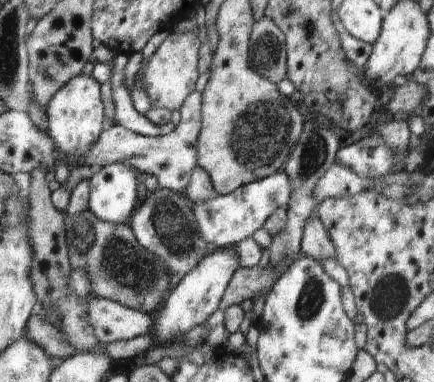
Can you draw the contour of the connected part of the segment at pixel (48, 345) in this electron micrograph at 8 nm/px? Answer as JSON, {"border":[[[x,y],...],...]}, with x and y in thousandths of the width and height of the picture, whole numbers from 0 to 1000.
{"border":[[[85,825],[67,830],[60,882],[83,895],[113,932],[154,937],[177,921],[127,851]]]}

